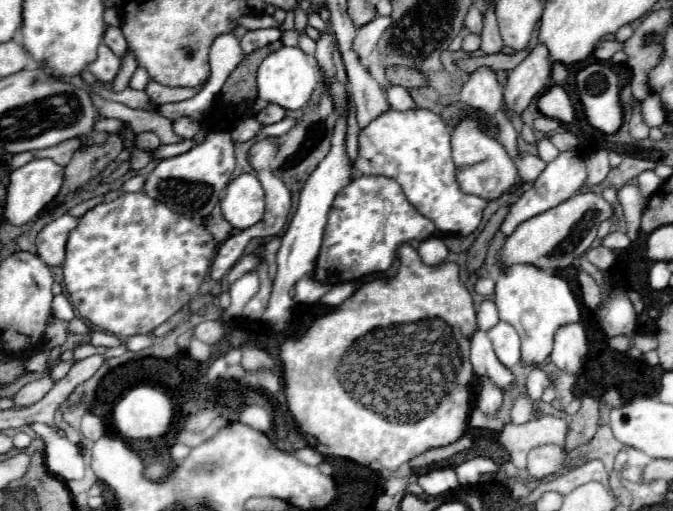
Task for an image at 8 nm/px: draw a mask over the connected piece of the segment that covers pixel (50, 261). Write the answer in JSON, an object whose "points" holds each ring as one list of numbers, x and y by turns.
{"points":[[64,213,52,219,36,237,38,255,46,265,62,265,66,255,66,241,70,231,78,225,78,219]]}

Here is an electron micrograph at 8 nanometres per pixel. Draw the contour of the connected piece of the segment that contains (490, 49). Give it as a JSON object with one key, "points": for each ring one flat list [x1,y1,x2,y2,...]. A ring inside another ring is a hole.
{"points":[[494,7,488,9,488,13,484,15,484,31,482,31,482,45,480,51,484,55,494,55,500,53,504,47,500,33,498,33,498,25,496,25,496,17,494,17]]}

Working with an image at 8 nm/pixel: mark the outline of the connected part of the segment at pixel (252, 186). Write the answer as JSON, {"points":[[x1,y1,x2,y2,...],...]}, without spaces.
{"points":[[254,173,236,177,222,199,222,213,234,229,248,229,264,215,264,189]]}

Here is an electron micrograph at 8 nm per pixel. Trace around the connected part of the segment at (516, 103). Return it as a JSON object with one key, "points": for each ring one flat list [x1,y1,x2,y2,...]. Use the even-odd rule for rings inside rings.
{"points":[[536,45,534,51,508,73,508,83,504,87,504,107,510,113,522,115,534,97,538,97,550,81,552,63,548,61,548,51,544,45]]}

